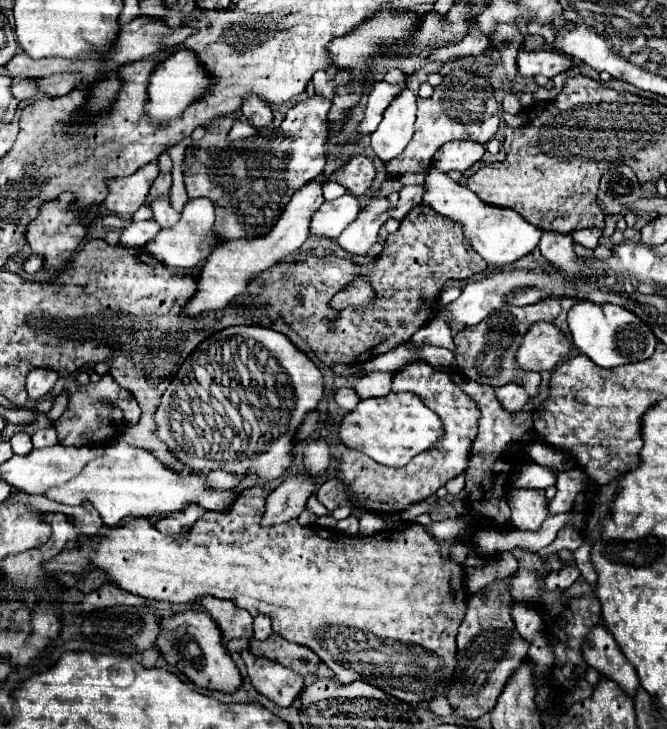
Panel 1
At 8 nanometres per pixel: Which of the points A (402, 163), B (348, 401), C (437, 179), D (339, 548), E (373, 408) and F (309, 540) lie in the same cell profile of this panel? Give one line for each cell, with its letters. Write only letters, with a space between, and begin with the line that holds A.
A
B
C
D F
E

